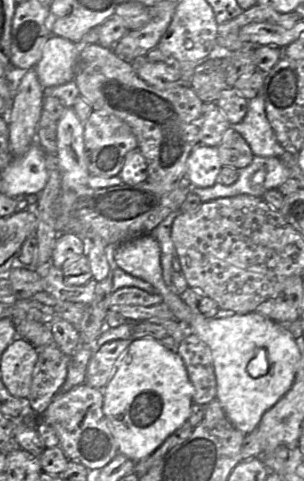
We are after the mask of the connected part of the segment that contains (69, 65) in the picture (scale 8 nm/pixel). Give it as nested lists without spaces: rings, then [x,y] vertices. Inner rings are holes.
[[[51,35],[43,47],[40,61],[34,67],[41,85],[46,88],[74,80],[79,53],[79,45]]]

